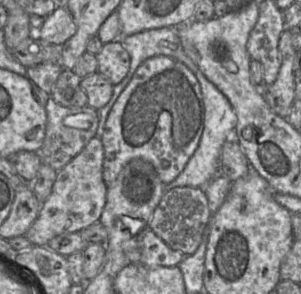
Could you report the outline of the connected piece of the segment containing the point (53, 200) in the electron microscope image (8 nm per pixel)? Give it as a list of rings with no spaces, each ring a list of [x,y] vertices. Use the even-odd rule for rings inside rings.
[[[95,136],[77,156],[57,171],[51,194],[42,203],[37,218],[25,234],[34,246],[47,246],[56,236],[79,232],[100,221],[108,189],[103,180],[103,160],[104,147],[101,139]]]

